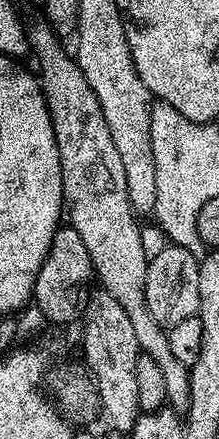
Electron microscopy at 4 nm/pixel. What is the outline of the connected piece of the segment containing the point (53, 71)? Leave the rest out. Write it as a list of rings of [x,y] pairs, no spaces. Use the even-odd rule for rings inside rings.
[[[39,24],[27,30],[28,44],[40,64],[38,80],[40,88],[44,90],[48,114],[52,117],[62,167],[64,207],[67,220],[68,217],[72,220],[69,221],[70,228],[82,235],[82,243],[86,243],[86,251],[90,251],[92,272],[99,284],[110,295],[114,295],[114,299],[122,303],[126,315],[130,315],[130,324],[134,327],[134,335],[138,338],[138,347],[143,356],[154,359],[154,363],[162,367],[167,404],[177,411],[187,410],[190,369],[174,359],[166,329],[147,310],[144,292],[150,253],[144,250],[144,237],[136,222],[138,214],[128,198],[126,167],[122,167],[118,147],[114,147],[110,123],[106,123],[106,115],[102,115],[102,103],[98,103],[98,95],[94,95],[90,83],[86,83],[86,77],[76,66],[73,54],[64,50],[65,42],[57,37],[48,24]]]

